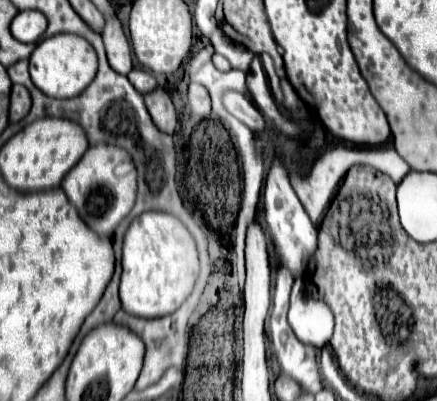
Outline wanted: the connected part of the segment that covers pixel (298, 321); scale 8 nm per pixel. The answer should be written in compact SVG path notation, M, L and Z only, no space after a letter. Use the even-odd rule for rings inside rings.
M296 283L292 289L288 323L302 343L318 349L330 341L334 329L334 317L328 305L320 299L308 297L302 283Z

